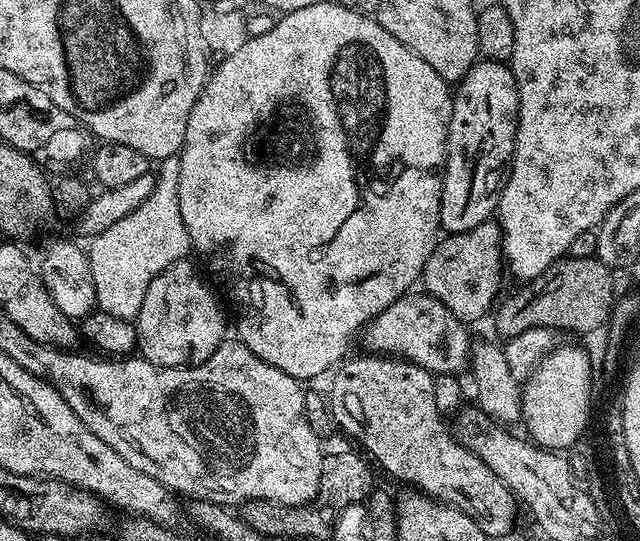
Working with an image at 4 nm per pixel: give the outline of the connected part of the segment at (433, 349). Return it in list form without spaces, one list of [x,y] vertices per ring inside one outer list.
[[[410,292],[395,300],[369,323],[369,346],[374,355],[392,356],[413,362],[430,374],[452,374],[466,369],[471,337],[466,323],[460,322],[439,300],[427,292]]]

